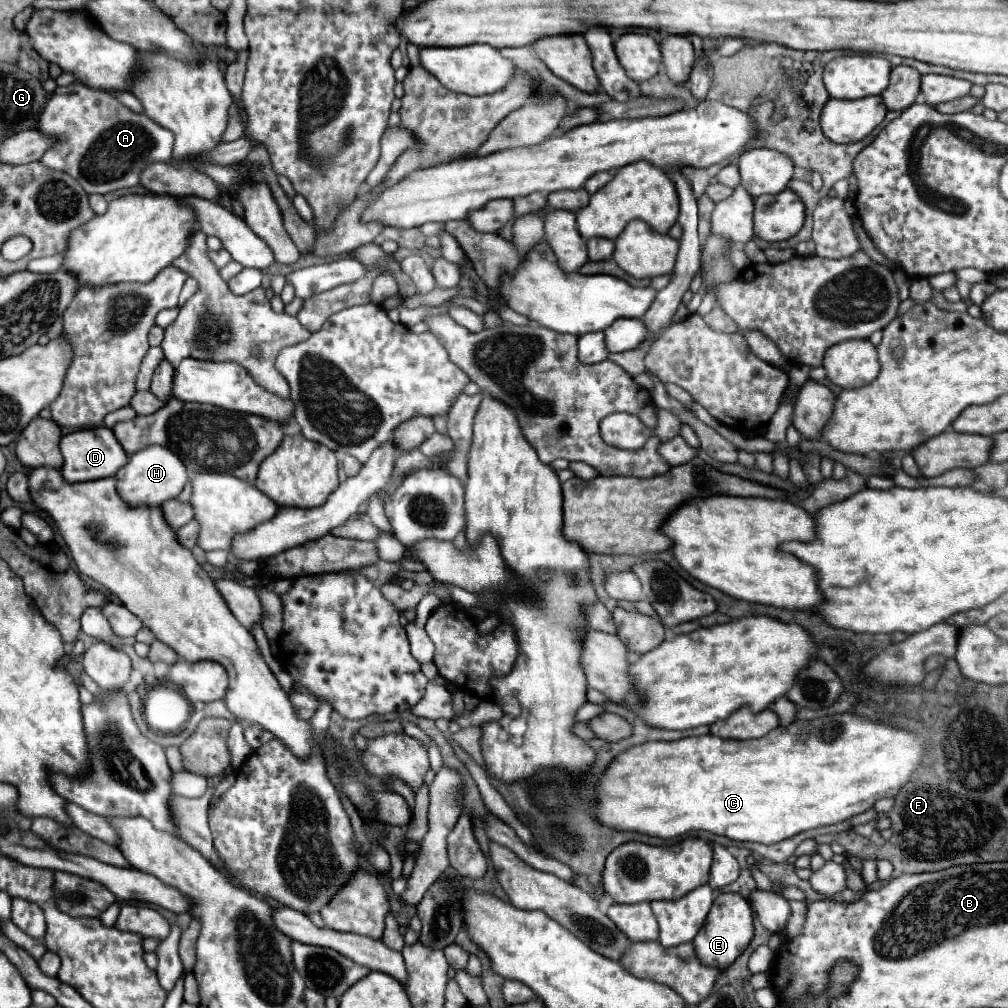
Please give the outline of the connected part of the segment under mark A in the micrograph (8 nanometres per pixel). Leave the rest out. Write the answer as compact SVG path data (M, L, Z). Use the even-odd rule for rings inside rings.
M80 82L56 88L40 114L38 128L60 138L60 142L44 154L42 164L72 174L86 194L108 194L132 188L138 184L142 168L172 158L172 132L158 126L148 116L128 110L114 96L92 90Z

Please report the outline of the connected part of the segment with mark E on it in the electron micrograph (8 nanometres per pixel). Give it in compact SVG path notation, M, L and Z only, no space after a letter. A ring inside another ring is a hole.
M720 894L712 904L704 928L700 928L700 932L694 938L694 950L704 966L726 970L748 948L752 936L754 936L754 924L748 900L742 898L740 894Z

